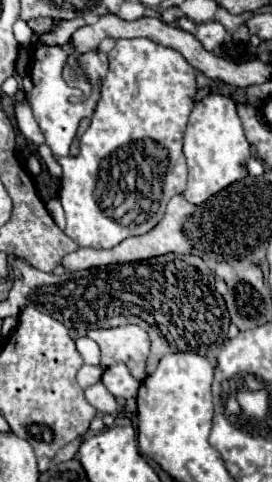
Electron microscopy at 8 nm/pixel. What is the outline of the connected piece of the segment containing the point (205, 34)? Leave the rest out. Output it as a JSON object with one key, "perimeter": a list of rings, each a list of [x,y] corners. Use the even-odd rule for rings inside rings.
{"perimeter":[[[180,17],[178,27],[182,27],[188,33],[192,33],[202,43],[202,47],[206,51],[214,51],[216,47],[220,47],[222,41],[224,41],[224,35],[226,35],[226,29],[216,21],[196,23],[196,21],[188,19],[188,17]]]}

